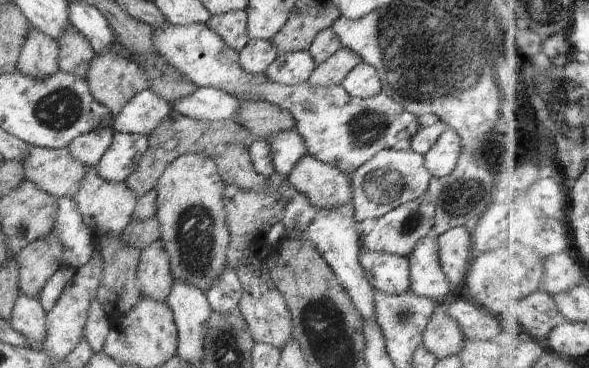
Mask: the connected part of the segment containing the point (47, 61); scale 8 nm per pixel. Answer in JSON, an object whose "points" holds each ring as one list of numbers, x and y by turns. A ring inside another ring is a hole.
{"points":[[31,26,21,47,16,70,33,78,53,76,59,70,58,55,58,42]]}

